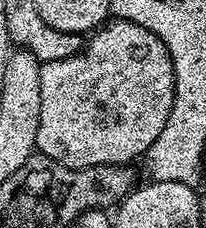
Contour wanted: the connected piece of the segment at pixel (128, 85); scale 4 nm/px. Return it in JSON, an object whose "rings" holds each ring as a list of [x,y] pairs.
{"rings":[[[111,18],[85,40],[81,51],[76,52],[72,57],[64,57],[60,61],[48,61],[42,64],[40,69],[40,129],[36,129],[37,154],[47,155],[53,163],[59,163],[72,169],[108,167],[110,165],[121,167],[133,164],[133,159],[141,160],[145,156],[146,151],[156,141],[156,137],[160,137],[160,129],[164,129],[164,125],[168,125],[168,113],[172,113],[175,85],[176,77],[174,76],[172,57],[164,45],[164,41],[160,41],[160,37],[156,37],[156,33],[144,29],[144,25],[136,25],[127,19]]]}

